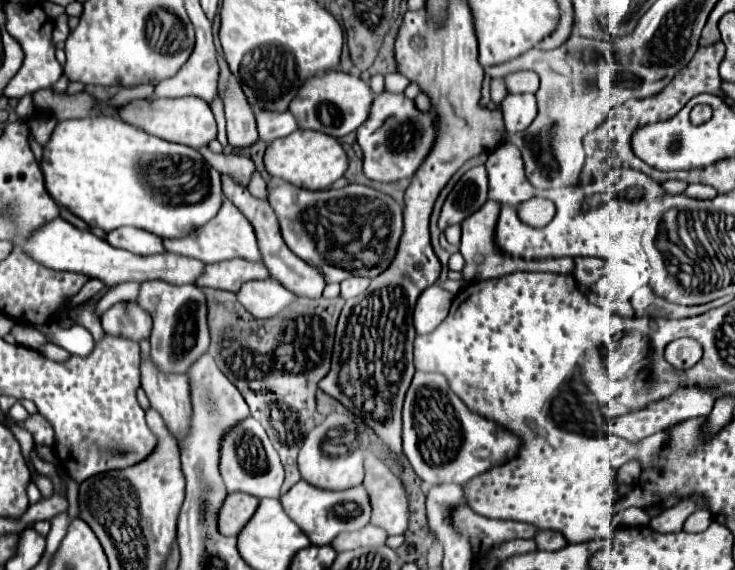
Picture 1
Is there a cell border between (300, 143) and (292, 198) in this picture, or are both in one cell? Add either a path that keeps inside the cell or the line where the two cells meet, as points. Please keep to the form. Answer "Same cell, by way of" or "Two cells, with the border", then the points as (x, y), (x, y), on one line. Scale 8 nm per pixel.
Two cells, with the border (277, 181), (287, 182), (291, 185), (295, 185), (296, 188), (308, 189), (309, 191), (322, 191), (327, 190), (328, 188), (332, 188)

